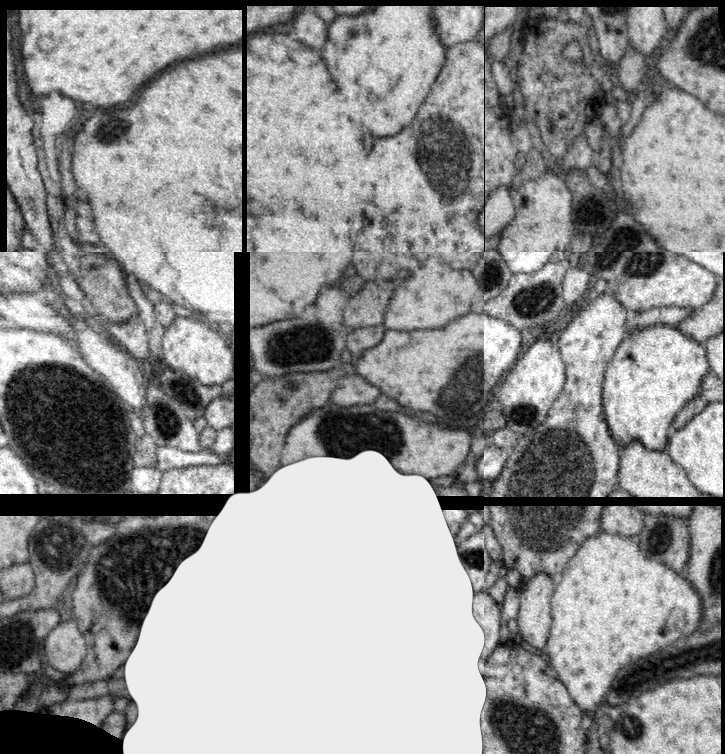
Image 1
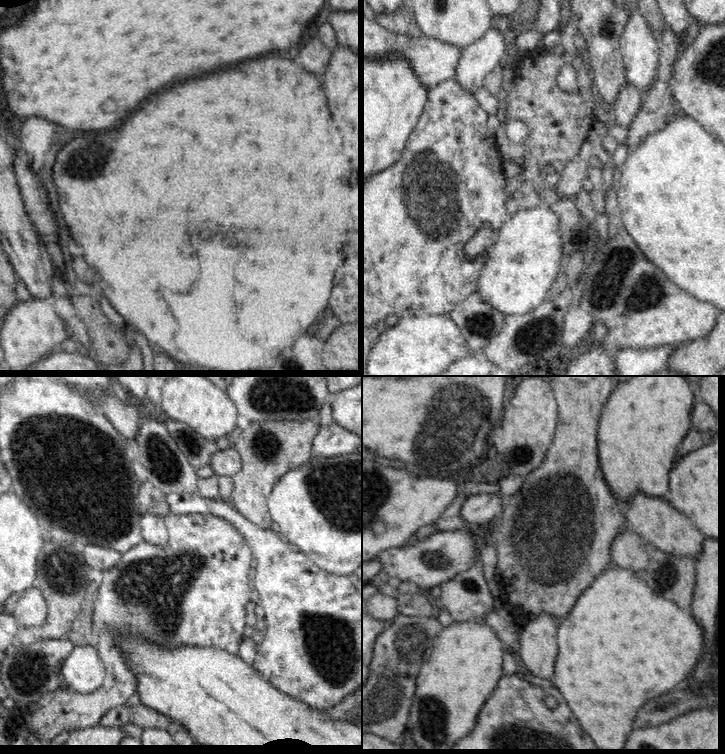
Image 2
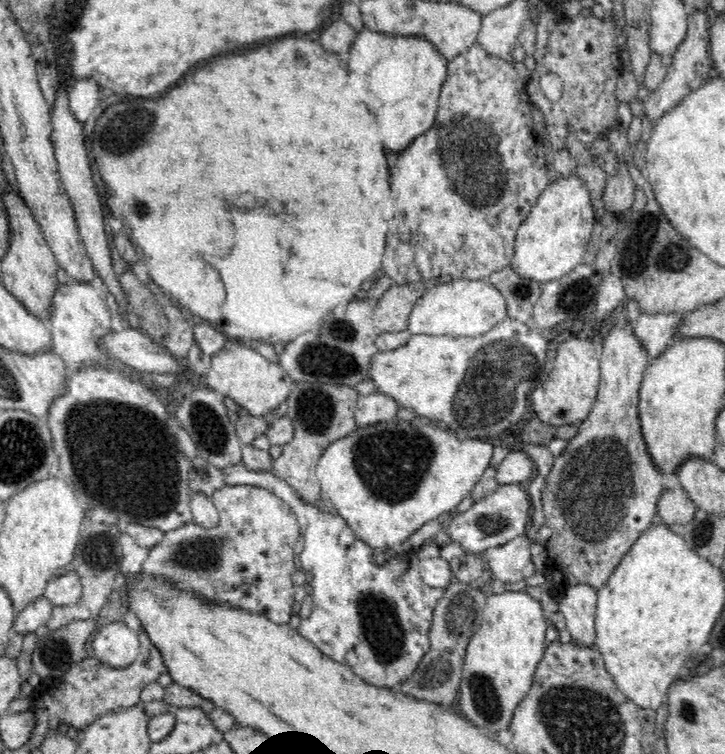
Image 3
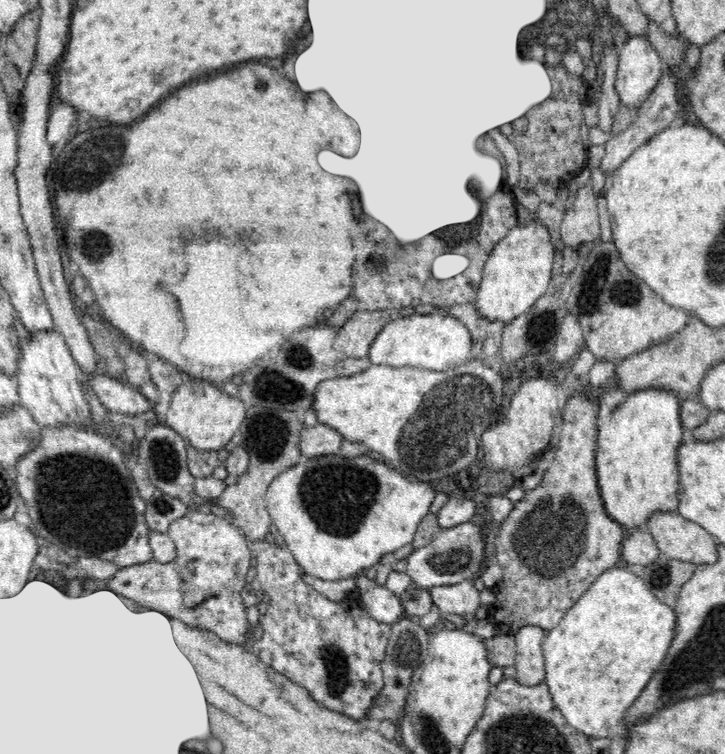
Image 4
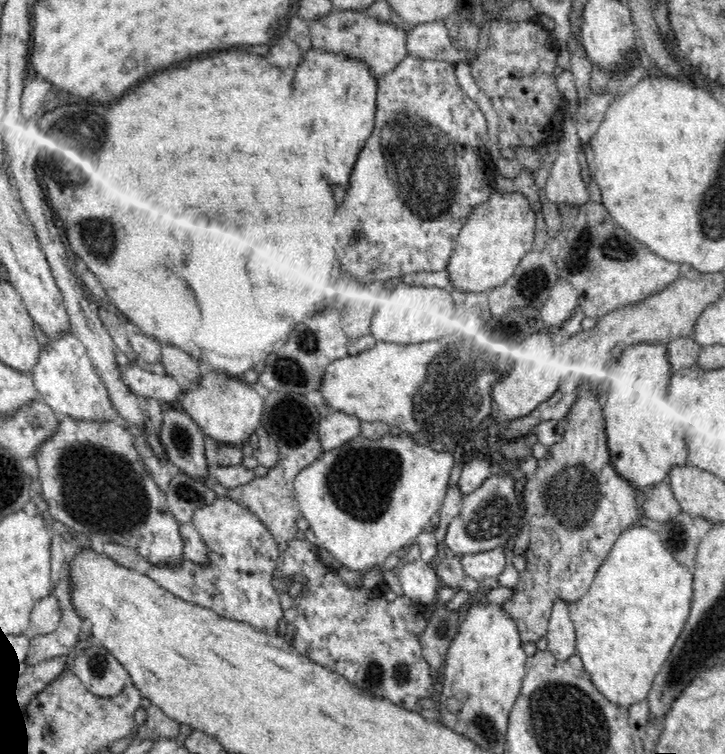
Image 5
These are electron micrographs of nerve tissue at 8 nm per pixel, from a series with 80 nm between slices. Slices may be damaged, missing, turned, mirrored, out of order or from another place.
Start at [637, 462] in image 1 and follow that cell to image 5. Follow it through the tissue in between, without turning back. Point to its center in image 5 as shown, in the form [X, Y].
[700, 494]

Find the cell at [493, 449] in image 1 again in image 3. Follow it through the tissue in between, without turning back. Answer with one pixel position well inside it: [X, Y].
[518, 468]

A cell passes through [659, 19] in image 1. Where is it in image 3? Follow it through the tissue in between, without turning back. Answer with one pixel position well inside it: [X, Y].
[669, 18]

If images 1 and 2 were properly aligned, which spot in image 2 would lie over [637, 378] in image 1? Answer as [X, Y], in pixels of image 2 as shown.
[638, 416]

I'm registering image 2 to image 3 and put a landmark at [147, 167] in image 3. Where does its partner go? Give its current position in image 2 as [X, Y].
[104, 195]

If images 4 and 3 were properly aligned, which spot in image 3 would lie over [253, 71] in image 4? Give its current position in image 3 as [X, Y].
[290, 46]

